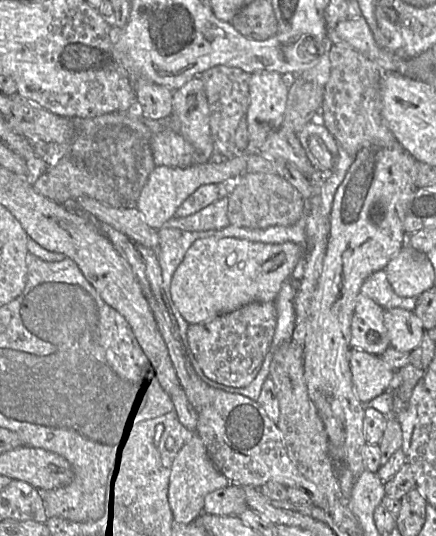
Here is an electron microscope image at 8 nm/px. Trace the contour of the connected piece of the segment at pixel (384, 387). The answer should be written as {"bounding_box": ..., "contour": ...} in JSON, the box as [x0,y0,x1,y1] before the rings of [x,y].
{"bounding_box":[349,349,396,404],"contour":[[[358,349],[351,350],[349,364],[354,392],[363,404],[387,391],[396,372],[381,356]]]}

